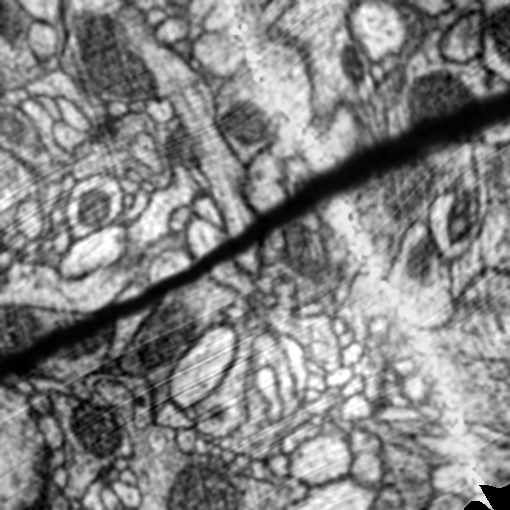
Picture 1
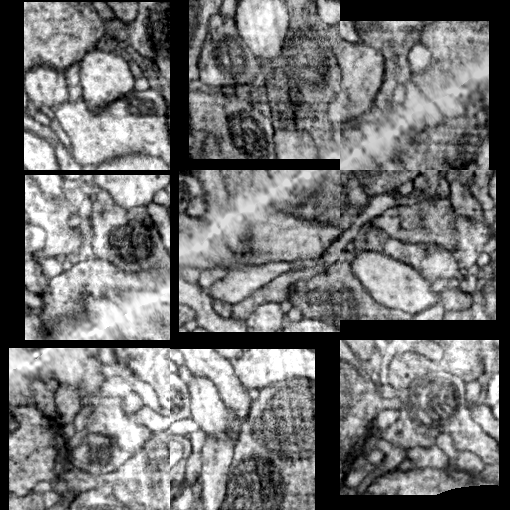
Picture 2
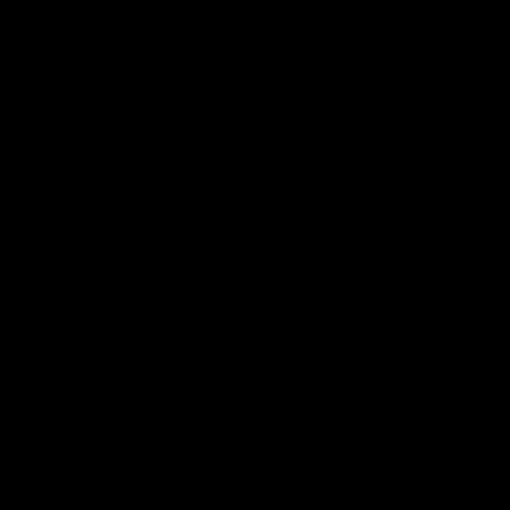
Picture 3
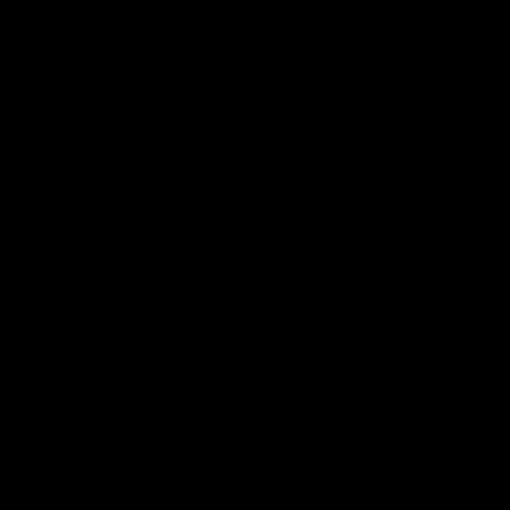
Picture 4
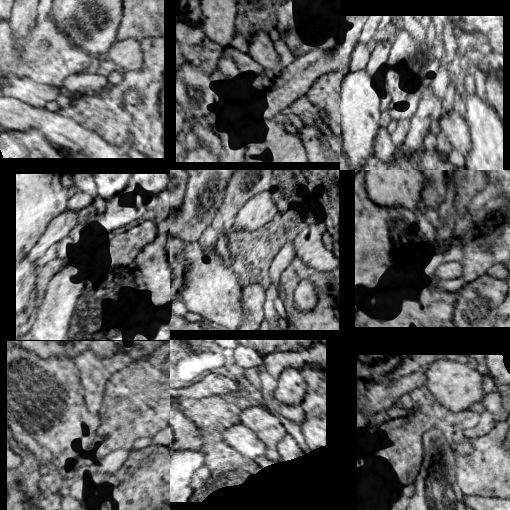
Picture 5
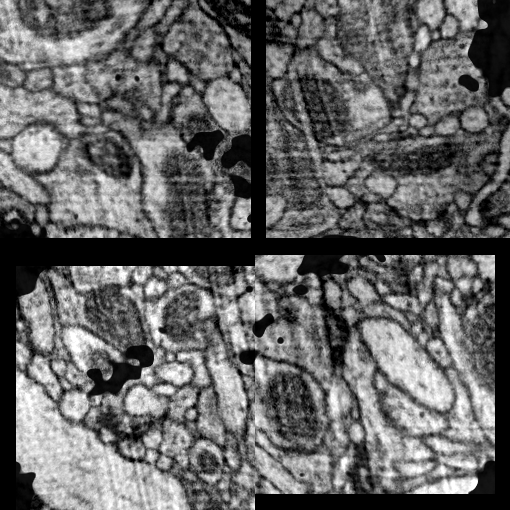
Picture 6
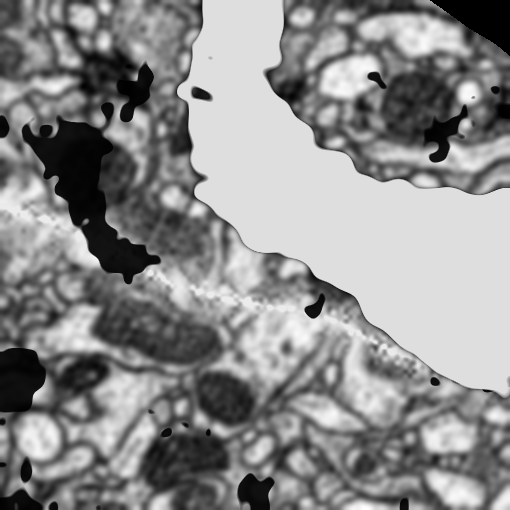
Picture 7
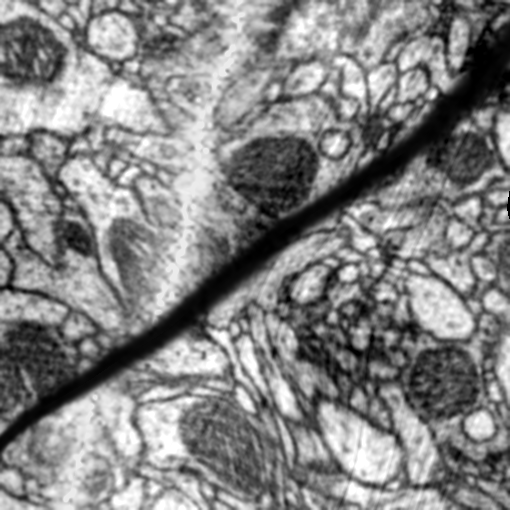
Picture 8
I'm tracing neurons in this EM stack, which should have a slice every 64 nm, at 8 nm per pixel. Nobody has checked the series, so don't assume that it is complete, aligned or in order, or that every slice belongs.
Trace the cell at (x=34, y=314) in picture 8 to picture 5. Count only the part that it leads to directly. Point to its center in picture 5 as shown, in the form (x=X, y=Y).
(x=152, y=259)

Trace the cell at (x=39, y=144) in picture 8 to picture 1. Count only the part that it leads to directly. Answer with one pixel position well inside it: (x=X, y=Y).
(x=463, y=40)

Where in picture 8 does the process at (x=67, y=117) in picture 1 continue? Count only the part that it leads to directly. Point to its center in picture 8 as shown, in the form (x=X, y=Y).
(x=11, y=479)

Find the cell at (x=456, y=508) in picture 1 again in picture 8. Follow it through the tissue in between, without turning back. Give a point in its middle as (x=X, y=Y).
(x=459, y=234)

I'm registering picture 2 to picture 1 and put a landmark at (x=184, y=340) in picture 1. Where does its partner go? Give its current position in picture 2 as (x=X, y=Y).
(x=353, y=289)

